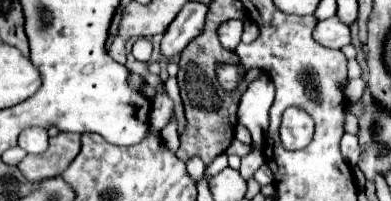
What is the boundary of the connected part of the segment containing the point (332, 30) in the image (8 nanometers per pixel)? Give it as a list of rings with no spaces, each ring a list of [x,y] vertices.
[[[337,16],[317,22],[317,26],[313,30],[313,38],[321,46],[327,46],[327,48],[343,48],[345,44],[351,42],[349,26],[345,26],[343,22],[339,22]]]

